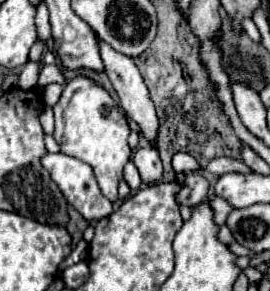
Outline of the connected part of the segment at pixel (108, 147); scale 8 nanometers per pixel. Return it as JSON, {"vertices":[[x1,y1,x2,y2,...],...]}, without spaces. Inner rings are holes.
{"vertices":[[76,76,64,86,64,92,54,106,54,116,54,138,60,144,60,152,90,164,102,194,110,202,116,202,118,182,122,180,122,168,132,158,132,150,126,142,130,128,120,106,110,98,110,94,104,88,96,86,92,80,84,76]]}

